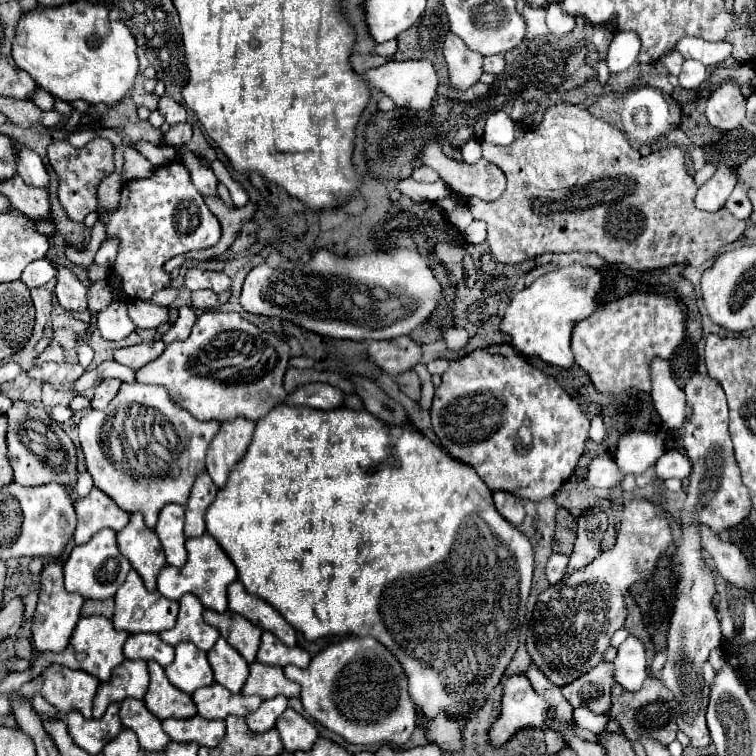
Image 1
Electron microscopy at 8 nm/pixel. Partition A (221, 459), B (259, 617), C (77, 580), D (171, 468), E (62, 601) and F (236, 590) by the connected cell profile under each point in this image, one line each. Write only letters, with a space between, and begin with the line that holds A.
A
B F
C
D
E

